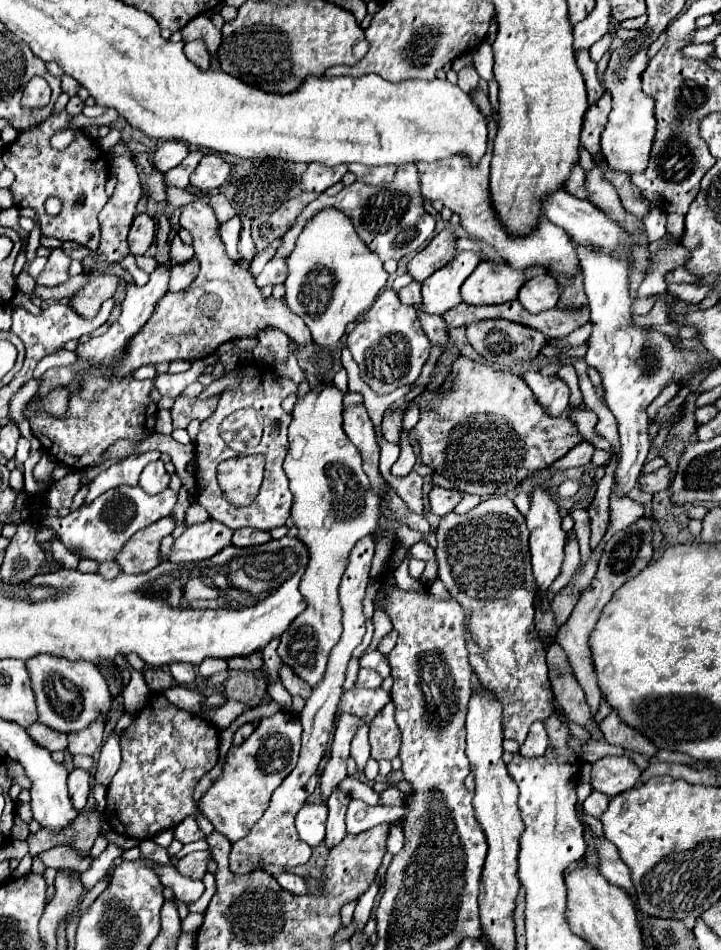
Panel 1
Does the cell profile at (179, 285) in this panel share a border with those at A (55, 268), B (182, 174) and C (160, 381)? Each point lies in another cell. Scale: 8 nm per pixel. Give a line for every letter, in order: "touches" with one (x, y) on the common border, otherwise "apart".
A: apart
B: apart
C: apart

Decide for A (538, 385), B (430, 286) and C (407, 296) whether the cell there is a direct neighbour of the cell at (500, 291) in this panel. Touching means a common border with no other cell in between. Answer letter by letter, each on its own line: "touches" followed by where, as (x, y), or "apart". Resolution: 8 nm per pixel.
A: apart
B: touches (466, 279)
C: apart

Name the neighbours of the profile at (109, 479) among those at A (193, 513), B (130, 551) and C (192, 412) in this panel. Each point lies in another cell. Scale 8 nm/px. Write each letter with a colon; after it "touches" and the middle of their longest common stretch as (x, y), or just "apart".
A: apart
B: apart
C: apart

